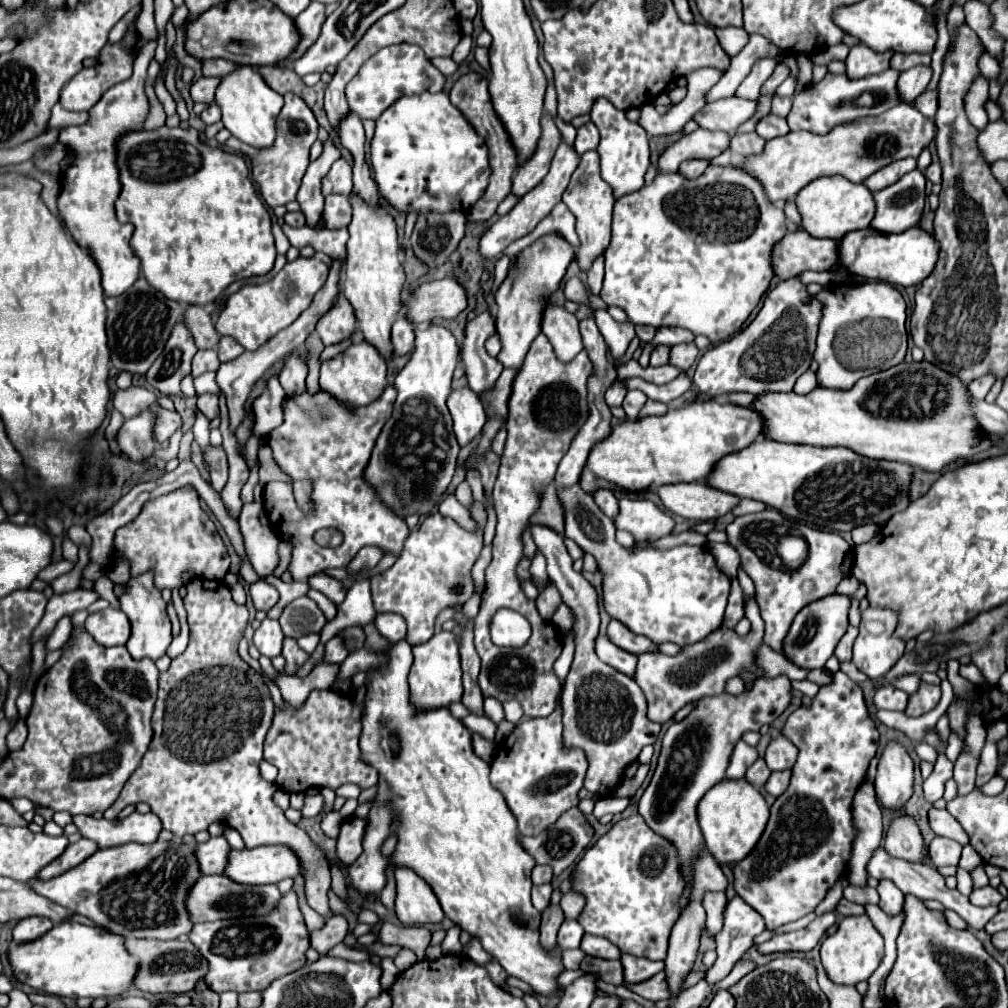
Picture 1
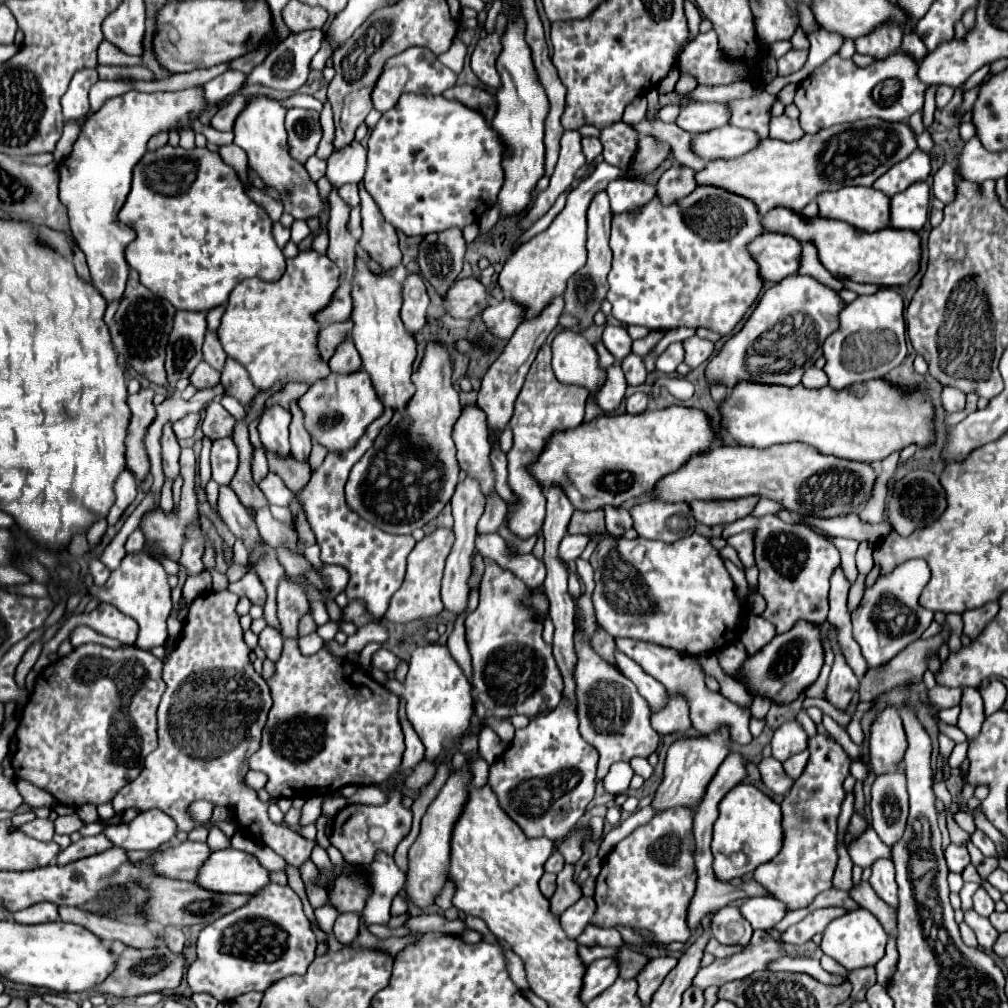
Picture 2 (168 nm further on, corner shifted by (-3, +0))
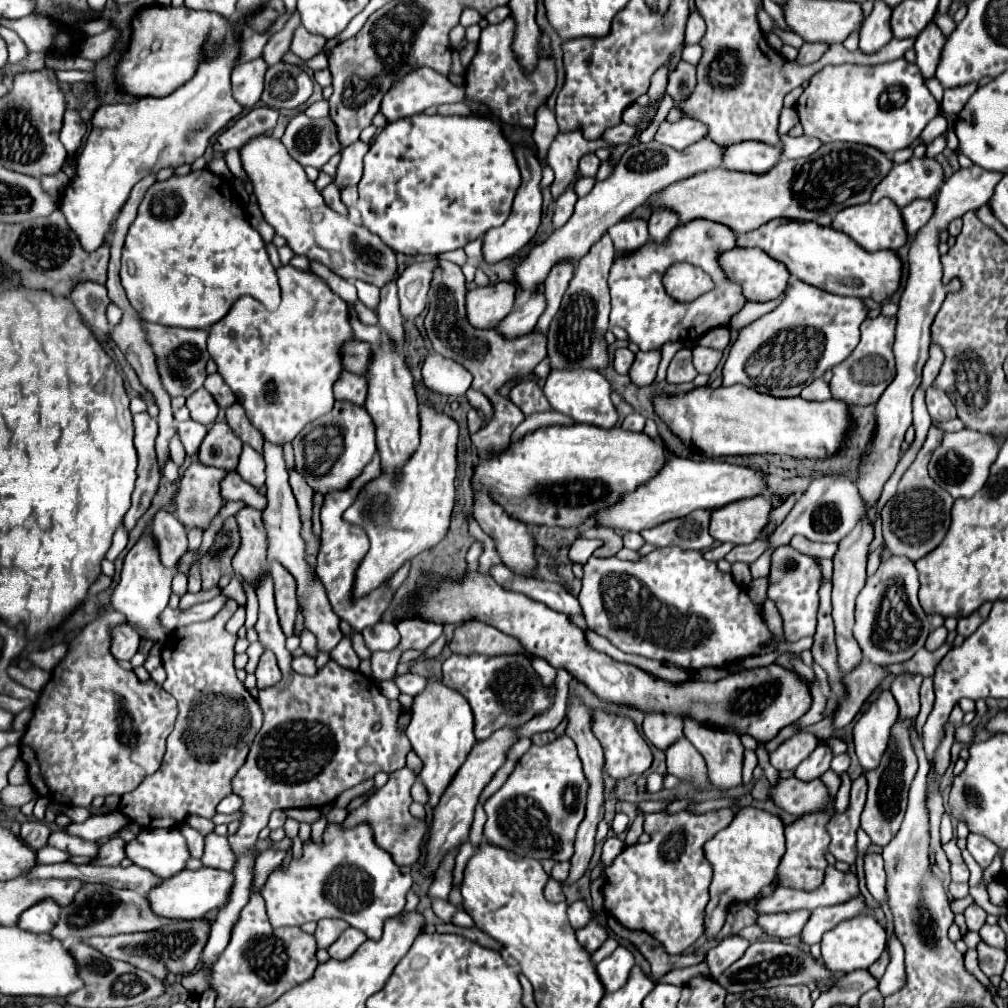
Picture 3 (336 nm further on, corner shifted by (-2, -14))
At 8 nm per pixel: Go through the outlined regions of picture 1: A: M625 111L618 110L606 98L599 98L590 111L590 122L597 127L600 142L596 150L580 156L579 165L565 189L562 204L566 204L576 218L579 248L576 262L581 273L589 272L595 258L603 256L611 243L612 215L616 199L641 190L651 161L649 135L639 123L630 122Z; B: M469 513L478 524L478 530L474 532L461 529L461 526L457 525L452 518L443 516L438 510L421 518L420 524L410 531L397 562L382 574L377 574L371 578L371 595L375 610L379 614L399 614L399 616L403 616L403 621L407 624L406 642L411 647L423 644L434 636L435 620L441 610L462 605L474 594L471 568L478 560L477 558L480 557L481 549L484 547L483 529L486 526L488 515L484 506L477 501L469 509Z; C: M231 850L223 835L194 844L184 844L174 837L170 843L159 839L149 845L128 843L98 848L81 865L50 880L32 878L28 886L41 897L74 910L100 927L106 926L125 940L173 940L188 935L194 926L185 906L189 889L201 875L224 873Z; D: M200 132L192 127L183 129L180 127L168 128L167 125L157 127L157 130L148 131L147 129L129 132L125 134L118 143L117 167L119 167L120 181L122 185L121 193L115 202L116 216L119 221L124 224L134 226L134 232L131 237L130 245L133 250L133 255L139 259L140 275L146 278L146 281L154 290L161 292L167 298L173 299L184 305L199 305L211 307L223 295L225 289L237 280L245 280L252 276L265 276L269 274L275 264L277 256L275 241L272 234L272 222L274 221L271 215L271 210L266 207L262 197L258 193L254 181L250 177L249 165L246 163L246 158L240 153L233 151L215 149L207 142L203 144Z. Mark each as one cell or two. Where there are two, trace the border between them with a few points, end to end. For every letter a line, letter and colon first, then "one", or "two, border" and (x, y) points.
A: two, border (596, 150), (599, 159), (600, 177), (612, 189), (612, 196), (615, 199)
B: one
C: two, border (193, 844), (196, 863), (202, 874)
D: one

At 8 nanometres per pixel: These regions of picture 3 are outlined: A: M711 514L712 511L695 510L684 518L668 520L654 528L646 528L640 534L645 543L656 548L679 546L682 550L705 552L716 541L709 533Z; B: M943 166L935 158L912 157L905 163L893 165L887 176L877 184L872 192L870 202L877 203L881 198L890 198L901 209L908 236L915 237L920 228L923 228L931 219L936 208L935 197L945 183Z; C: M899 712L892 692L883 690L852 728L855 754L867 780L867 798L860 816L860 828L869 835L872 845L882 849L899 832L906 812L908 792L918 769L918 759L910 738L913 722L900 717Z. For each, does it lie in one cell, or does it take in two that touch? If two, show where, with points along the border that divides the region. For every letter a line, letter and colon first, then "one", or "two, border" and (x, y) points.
A: one
B: two, border (934, 199), (929, 197), (915, 198), (901, 209)
C: two, border (899, 717), (891, 724), (887, 742), (879, 762), (874, 767), (865, 771)

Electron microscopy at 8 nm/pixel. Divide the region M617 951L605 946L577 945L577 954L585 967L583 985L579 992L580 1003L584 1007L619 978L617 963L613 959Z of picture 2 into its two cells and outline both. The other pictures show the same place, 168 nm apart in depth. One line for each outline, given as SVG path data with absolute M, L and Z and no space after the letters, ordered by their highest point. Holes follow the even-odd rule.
M577 945L577 954L580 960L587 967L588 964L601 958L610 958L617 954L617 949L609 949L605 946L580 946Z
M613 957L601 958L588 964L585 967L583 985L579 992L580 1003L587 1007L590 1001L610 988L618 978L617 963Z

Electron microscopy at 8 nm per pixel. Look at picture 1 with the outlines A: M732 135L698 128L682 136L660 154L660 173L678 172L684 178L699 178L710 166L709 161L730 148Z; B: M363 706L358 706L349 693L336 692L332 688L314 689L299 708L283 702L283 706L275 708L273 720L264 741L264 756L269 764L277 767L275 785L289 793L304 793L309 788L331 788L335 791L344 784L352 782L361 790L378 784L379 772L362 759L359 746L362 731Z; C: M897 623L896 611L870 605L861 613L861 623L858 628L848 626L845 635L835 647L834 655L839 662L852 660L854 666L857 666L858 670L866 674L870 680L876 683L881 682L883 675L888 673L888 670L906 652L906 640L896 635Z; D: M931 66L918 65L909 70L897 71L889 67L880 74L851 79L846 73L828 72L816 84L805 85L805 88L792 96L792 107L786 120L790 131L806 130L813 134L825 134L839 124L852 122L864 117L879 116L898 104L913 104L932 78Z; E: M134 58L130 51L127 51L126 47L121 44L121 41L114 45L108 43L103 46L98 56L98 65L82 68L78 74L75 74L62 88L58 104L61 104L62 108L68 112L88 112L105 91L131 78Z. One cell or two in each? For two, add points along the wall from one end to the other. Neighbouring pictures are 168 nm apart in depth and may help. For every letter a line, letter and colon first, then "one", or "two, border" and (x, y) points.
A: two, border (708, 161), (698, 158), (686, 159), (678, 166), (678, 171)
B: one
C: two, border (858, 628), (851, 647), (852, 659)
D: two, border (900, 71), (896, 87), (898, 96), (902, 101)
E: one

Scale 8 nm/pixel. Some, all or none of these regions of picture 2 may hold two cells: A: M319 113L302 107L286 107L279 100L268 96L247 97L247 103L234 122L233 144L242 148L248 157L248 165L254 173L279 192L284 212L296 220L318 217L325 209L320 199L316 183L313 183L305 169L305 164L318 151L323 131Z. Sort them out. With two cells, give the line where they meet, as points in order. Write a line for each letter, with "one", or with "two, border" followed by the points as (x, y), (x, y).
A: two, border (287, 109), (284, 128), (286, 130), (288, 152), (292, 158), (304, 165)

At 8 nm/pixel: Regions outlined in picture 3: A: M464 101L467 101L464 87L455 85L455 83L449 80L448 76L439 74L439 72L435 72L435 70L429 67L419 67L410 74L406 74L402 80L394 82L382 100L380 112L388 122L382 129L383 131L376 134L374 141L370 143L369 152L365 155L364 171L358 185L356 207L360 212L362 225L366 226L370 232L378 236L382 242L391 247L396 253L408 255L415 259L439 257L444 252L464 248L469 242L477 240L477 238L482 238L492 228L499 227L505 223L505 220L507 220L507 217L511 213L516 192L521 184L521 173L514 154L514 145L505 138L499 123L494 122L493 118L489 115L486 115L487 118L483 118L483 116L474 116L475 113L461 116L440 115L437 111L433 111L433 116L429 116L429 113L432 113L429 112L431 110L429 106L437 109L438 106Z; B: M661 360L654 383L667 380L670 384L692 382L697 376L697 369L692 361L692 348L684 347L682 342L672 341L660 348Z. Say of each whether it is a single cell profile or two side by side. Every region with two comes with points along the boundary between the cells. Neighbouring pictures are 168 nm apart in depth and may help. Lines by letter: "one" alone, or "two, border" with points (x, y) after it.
A: two, border (428, 111), (399, 117), (388, 122)
B: two, border (684, 347), (668, 363), (665, 372), (666, 379)

